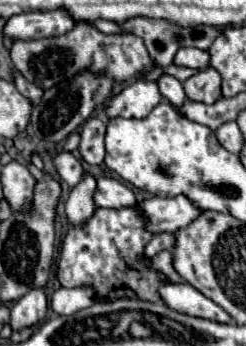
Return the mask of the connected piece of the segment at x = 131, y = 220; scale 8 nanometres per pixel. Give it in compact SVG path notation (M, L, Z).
M97 208L83 228L71 228L63 240L57 278L65 288L89 286L103 300L141 298L159 302L155 288L163 276L151 270L149 260L141 260L143 248L153 234L145 230L145 220L135 208L105 210Z

